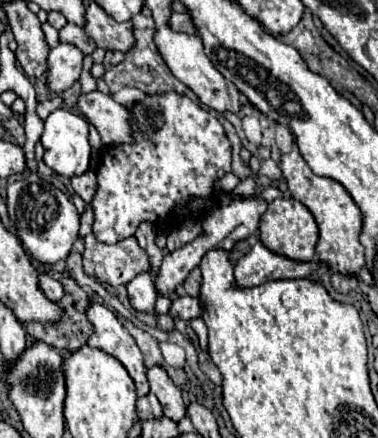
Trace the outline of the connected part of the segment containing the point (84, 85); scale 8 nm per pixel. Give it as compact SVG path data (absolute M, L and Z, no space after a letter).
M85 57L83 59L83 73L79 77L79 83L81 83L81 91L83 93L89 93L95 89L95 79L91 77L91 65L93 65L93 59L91 57Z

